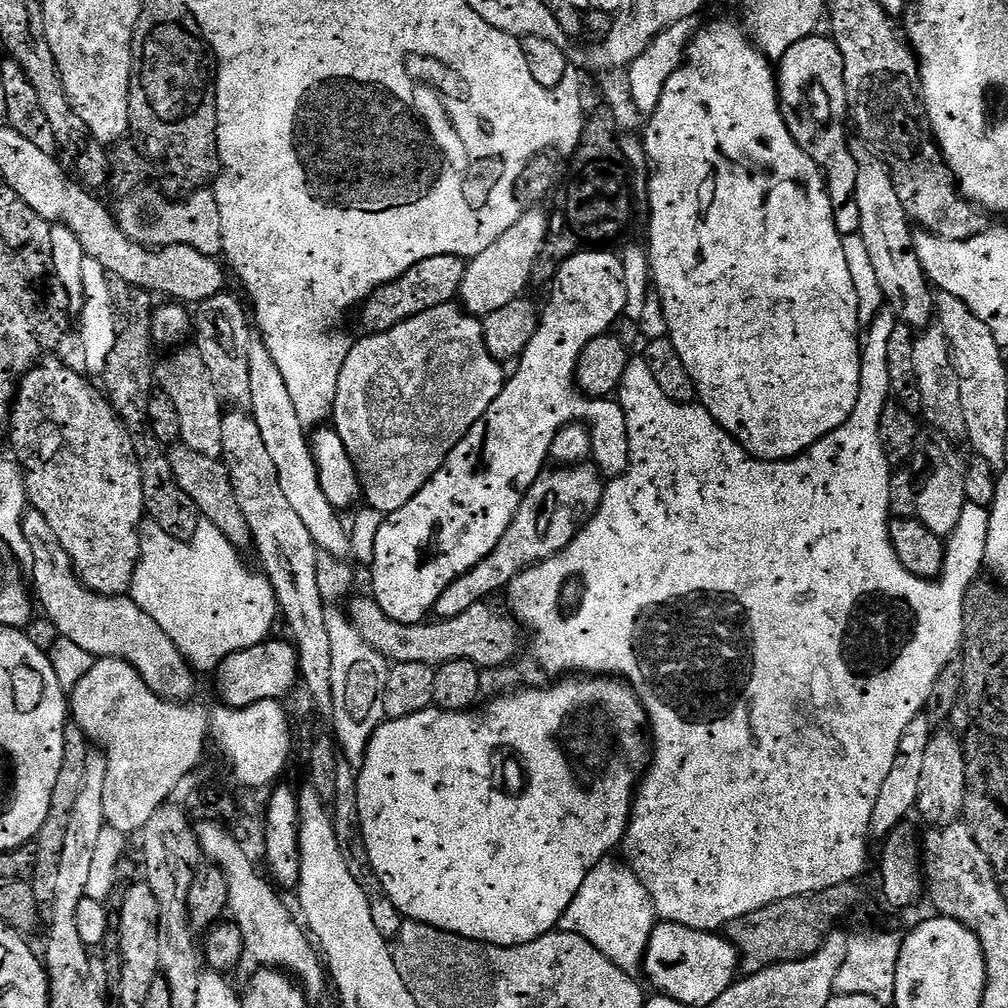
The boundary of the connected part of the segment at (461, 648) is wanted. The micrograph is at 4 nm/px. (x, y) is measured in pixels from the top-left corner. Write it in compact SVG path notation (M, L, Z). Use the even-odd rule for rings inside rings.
M365 594L353 602L350 619L354 627L366 638L368 645L378 650L378 654L382 654L389 662L422 662L439 666L455 660L469 660L481 670L504 668L509 664L510 658L518 656L520 652L522 628L503 607L491 608L490 605L488 602L475 604L470 606L470 610L449 620L437 619L436 624L403 624L390 619L382 610L382 606L378 606L376 599Z

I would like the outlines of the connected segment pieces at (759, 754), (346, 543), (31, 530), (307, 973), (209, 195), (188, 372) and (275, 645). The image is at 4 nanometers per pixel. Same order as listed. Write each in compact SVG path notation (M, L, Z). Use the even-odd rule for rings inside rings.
M858 234L843 237L843 242L846 250L846 266L850 266L850 278L854 278L854 290L858 294L858 322L861 329L866 330L860 349L860 393L850 418L846 418L846 422L842 426L838 426L838 430L826 434L814 447L808 449L807 452L803 452L801 456L794 456L791 460L757 460L749 456L746 449L699 403L679 404L674 402L674 398L666 398L665 392L662 391L662 386L658 386L658 381L654 378L653 372L650 371L647 360L643 358L637 358L637 360L636 358L629 359L626 366L626 374L622 378L618 389L618 403L626 414L628 437L630 438L628 469L621 476L613 476L607 481L604 497L598 506L598 510L570 542L570 546L566 546L556 556L551 556L548 560L543 560L542 563L535 564L524 572L519 572L506 589L506 597L508 596L509 604L507 604L507 607L510 609L511 615L527 631L529 628L533 632L532 652L544 663L546 671L560 672L556 674L595 674L609 678L619 678L636 691L636 696L642 702L642 706L646 710L650 721L650 736L654 741L654 755L651 757L643 780L639 781L636 789L632 806L632 819L628 821L628 829L622 841L622 853L624 852L625 856L623 856L623 859L634 875L640 879L642 886L646 886L646 890L652 899L652 904L656 908L656 915L661 921L669 924L681 924L699 932L716 932L723 929L730 922L734 922L754 910L762 910L762 906L770 906L770 902L778 902L782 898L794 898L795 896L810 894L811 892L821 892L830 886L838 886L839 884L855 881L857 879L855 876L863 874L864 867L868 864L868 836L870 837L872 832L874 802L878 802L878 794L882 794L882 782L886 782L886 778L890 774L890 766L894 766L894 754L898 754L898 742L902 742L902 734L906 734L906 726L910 726L910 722L914 722L914 718L927 709L928 699L934 690L934 682L938 682L938 674L942 674L944 667L953 663L961 655L962 645L965 641L964 599L966 598L966 590L971 584L976 583L982 569L985 567L986 534L990 530L987 508L964 507L962 518L958 522L955 532L947 537L946 551L944 553L944 571L940 573L937 579L923 580L914 574L910 574L910 570L906 570L906 566L902 566L902 562L890 542L888 503L890 502L890 478L892 477L892 472L890 471L888 455L882 442L880 427L882 426L882 410L890 403L890 397L892 396L890 366L886 362L886 350L890 343L890 333L893 332L894 326L898 321L896 319L896 311L890 306L885 306L886 301L882 294L882 286L878 284L878 273L874 270L873 260L870 258L869 251L866 250L866 242ZM577 578L582 585L582 591L580 593L580 601L574 608L576 613L573 616L564 616L566 612L561 605L563 588L567 586L569 580Z
M253 338L250 342L250 394L250 414L258 422L258 430L262 430L262 442L266 442L270 458L274 458L274 466L278 466L278 482L282 482L282 491L290 506L294 506L306 530L310 530L310 538L314 538L321 553L341 558L351 557L352 538L349 529L345 521L344 524L340 521L341 513L338 509L328 501L326 494L322 494L309 433L294 411L294 401L290 398L290 390L286 388L281 371L260 338Z
M29 507L24 513L24 533L30 542L30 550L34 554L34 562L30 565L30 580L34 585L34 596L44 607L44 612L48 615L48 620L57 628L59 635L63 639L77 643L82 646L94 658L105 656L106 658L118 658L134 666L138 674L144 679L157 694L165 700L175 700L184 702L189 699L188 695L196 688L196 680L192 677L194 668L189 661L184 659L184 653L174 646L172 639L127 595L123 596L99 596L92 592L81 582L76 575L76 568L72 565L70 554L66 552L58 542L54 530L50 530L50 522L42 518L42 514L34 507Z
M219 822L207 823L195 825L200 851L211 863L219 866L222 874L226 874L230 886L227 911L230 916L232 912L231 919L242 930L245 953L249 957L253 956L258 962L256 964L265 969L279 969L291 974L309 1001L322 999L324 991L330 988L330 976L309 933L302 927L294 912L292 917L291 910L284 905L283 898L279 896L281 893L274 887L273 881L248 857L246 850L242 850L227 827Z
M144 186L115 205L114 215L122 230L139 244L153 248L164 248L167 244L194 246L207 256L219 257L224 251L222 242L222 214L218 214L218 202L211 187L191 193L181 204L171 204L163 191L155 192L151 186Z
M186 344L165 356L168 357L157 363L154 380L159 391L170 394L170 402L174 402L175 408L178 409L180 440L183 447L198 450L198 454L206 454L215 460L221 459L224 455L222 422L225 409L201 352L194 344Z
M269 638L258 646L228 655L214 670L216 690L227 709L239 710L265 701L279 701L299 683L299 656L289 641Z

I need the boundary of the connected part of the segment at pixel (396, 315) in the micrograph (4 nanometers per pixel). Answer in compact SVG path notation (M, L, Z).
M438 254L434 258L426 258L410 266L406 274L402 274L397 280L391 280L389 284L384 284L364 301L359 309L360 320L364 323L363 331L368 334L385 332L395 324L401 324L404 320L422 314L422 310L434 310L434 306L453 303L462 286L465 267L465 261L461 257L450 254Z

